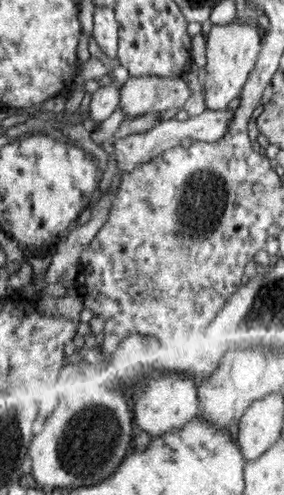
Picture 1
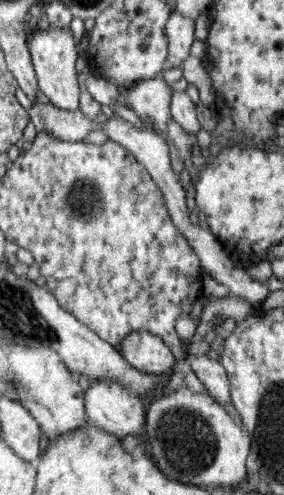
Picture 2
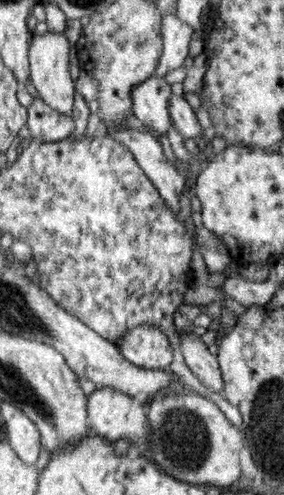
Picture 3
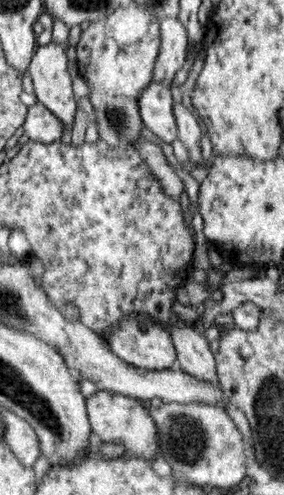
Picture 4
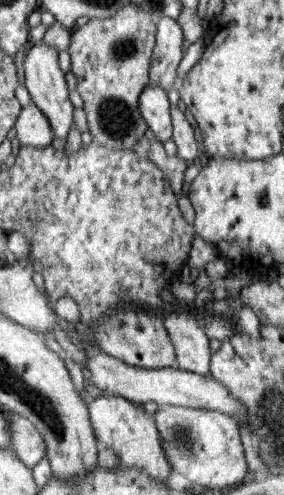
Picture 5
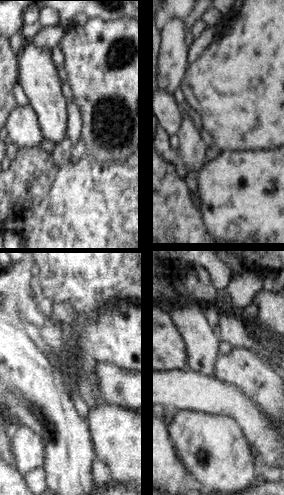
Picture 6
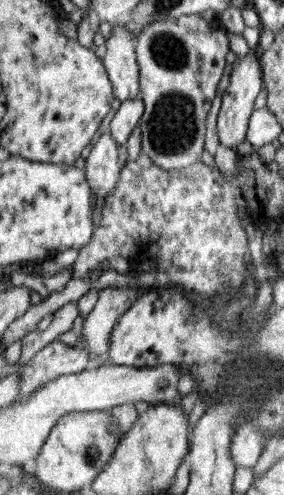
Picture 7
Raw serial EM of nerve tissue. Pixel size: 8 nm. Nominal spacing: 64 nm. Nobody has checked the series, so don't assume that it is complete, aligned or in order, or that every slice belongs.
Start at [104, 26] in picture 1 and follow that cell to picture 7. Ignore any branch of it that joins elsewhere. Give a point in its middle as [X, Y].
[120, 63]

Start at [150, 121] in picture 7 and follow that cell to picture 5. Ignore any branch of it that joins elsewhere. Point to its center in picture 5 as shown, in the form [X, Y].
[110, 56]

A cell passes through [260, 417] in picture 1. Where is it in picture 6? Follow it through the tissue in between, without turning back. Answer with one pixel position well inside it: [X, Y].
[29, 453]

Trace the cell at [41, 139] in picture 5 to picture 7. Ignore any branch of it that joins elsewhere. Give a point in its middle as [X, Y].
[262, 127]

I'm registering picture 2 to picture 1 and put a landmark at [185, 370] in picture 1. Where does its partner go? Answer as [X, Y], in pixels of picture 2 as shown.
[94, 367]

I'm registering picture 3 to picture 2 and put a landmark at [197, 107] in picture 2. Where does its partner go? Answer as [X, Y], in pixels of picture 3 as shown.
[197, 107]

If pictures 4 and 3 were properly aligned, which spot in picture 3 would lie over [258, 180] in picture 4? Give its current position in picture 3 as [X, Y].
[261, 176]

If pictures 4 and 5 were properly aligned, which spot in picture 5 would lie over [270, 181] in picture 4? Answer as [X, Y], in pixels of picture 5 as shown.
[270, 176]

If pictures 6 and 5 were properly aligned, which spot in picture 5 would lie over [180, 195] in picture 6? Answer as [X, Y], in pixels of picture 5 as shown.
[170, 203]

